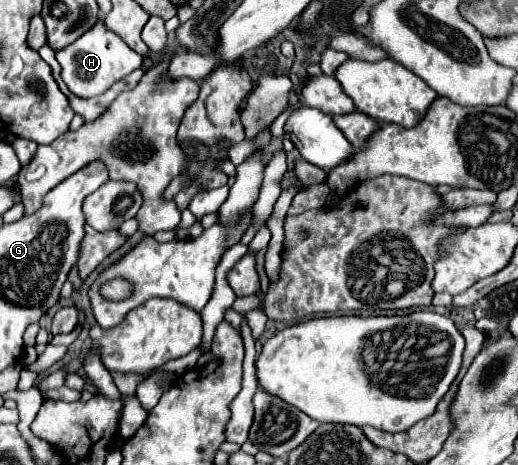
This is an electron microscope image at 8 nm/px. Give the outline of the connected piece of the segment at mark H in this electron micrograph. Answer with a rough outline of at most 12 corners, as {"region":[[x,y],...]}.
{"region":[[102,21],[58,51],[64,83],[96,97],[142,65]]}

